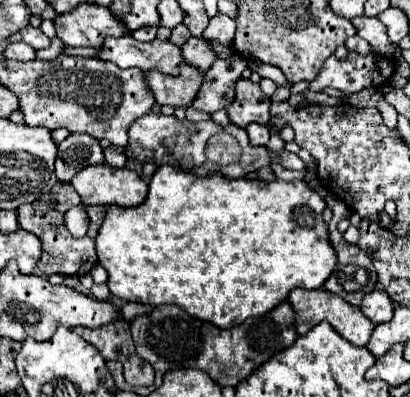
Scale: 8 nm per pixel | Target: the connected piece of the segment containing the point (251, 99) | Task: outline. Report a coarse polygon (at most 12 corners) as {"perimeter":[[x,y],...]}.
{"perimeter":[[235,82],[229,120],[239,128],[267,124],[271,98],[259,84]]}

